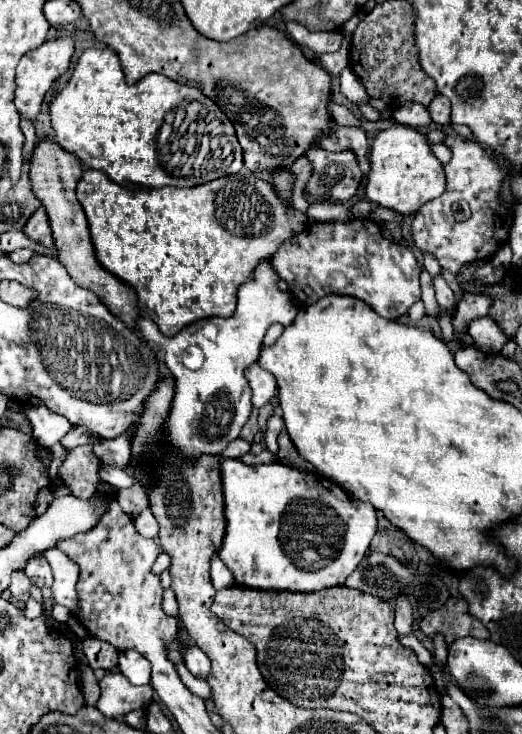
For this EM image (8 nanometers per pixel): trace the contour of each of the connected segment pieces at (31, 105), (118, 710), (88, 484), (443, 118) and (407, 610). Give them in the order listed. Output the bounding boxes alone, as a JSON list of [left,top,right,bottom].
[[15,36,75,120],[97,672,153,718],[59,444,101,500],[429,94,451,124],[395,596,413,636]]

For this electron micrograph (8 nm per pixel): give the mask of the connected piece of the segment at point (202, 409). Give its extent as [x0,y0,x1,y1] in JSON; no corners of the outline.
[137,258,299,458]

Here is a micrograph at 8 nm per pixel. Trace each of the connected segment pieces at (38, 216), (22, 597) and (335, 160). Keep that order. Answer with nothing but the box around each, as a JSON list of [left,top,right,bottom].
[[23,208,53,250],[9,572,31,602],[305,148,363,202]]

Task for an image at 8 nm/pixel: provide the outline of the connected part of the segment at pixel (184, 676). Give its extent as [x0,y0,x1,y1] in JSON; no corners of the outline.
[177,664,213,702]

